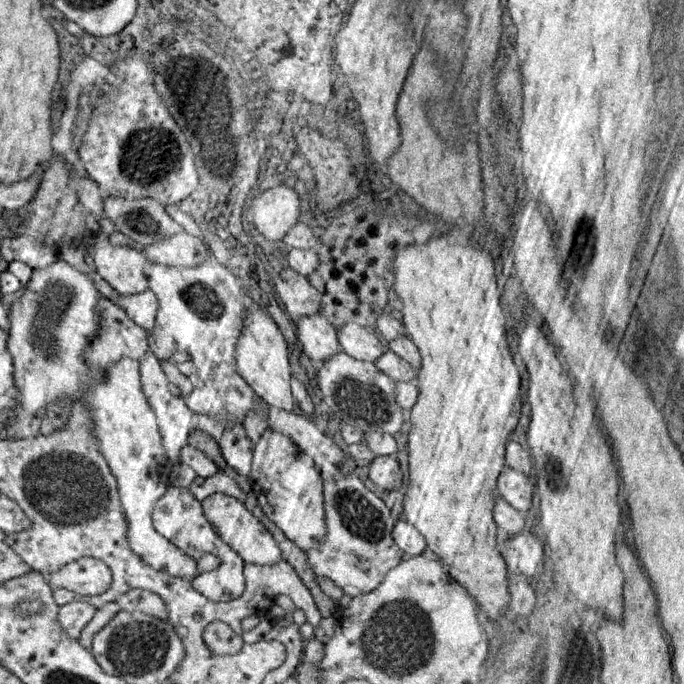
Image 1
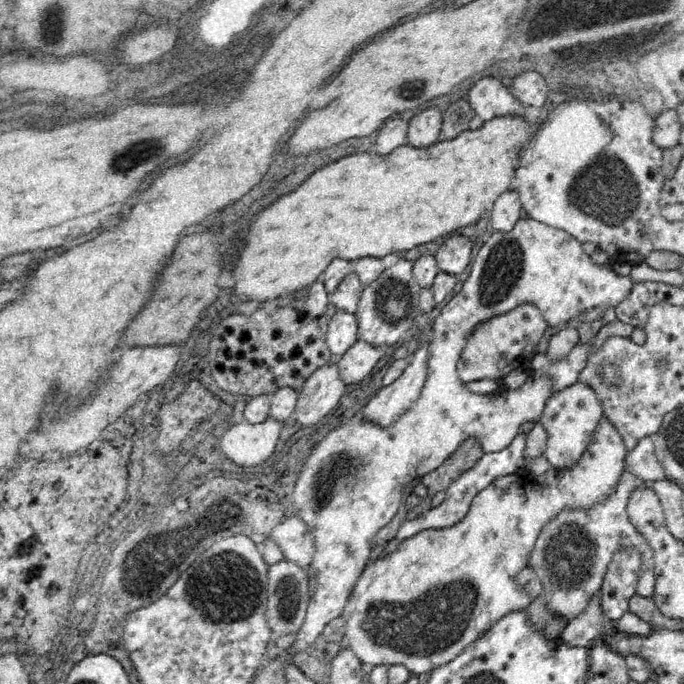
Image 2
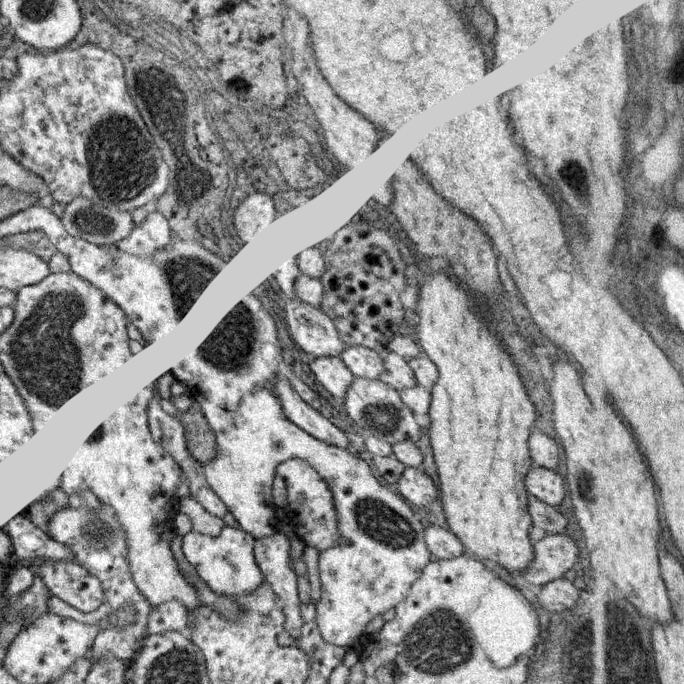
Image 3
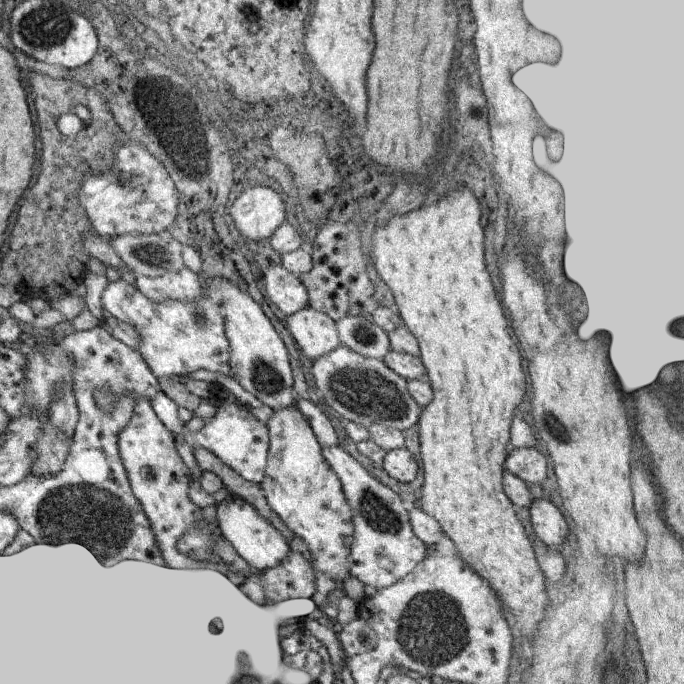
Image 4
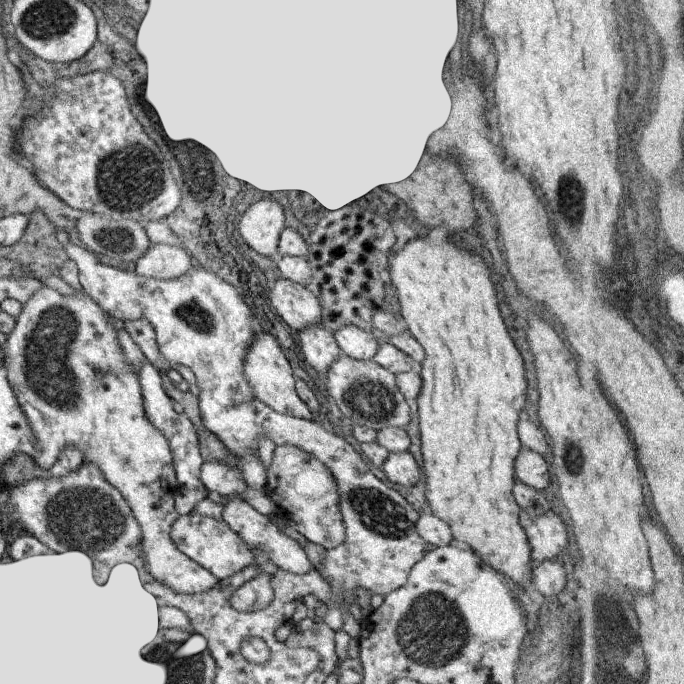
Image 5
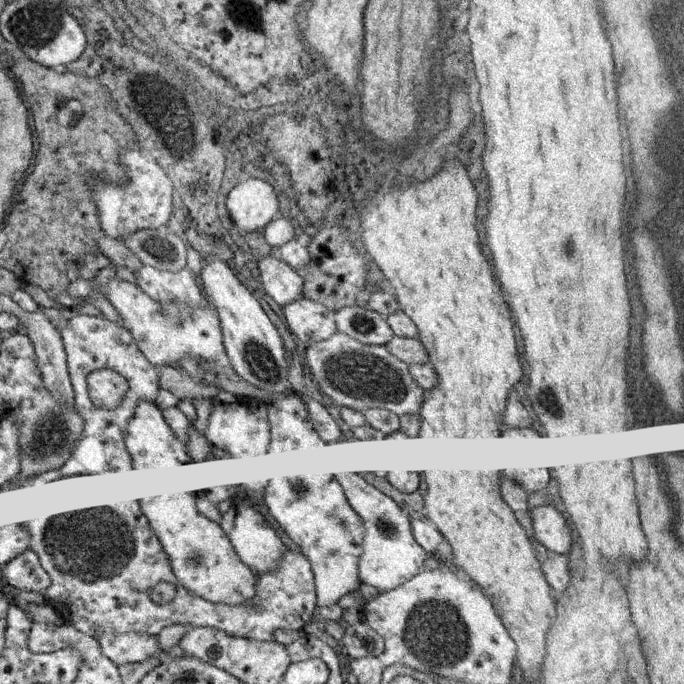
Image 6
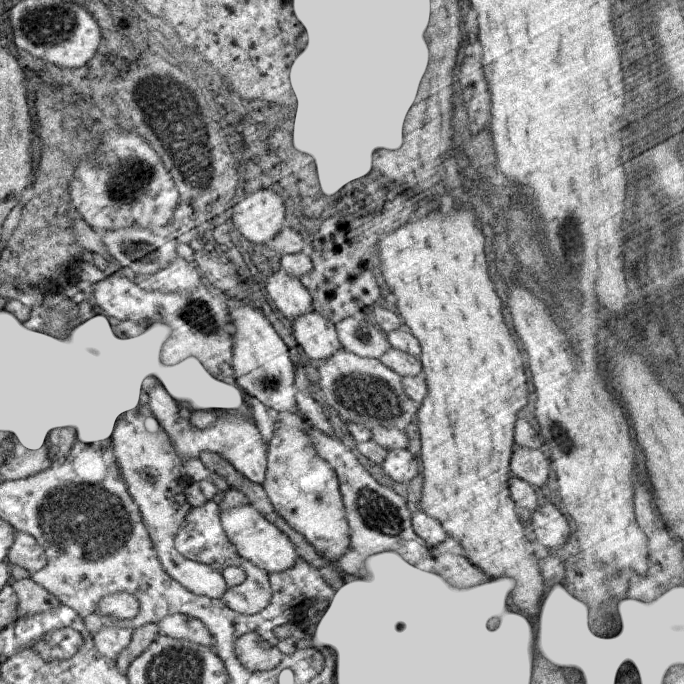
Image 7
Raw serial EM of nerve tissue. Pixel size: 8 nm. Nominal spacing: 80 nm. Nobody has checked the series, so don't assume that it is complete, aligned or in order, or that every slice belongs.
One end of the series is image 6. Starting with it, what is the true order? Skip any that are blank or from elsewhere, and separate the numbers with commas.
6, 4, 7, 1, 5, 2, 3

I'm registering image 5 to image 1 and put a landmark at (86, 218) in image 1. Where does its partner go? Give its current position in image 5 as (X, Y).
(73, 249)

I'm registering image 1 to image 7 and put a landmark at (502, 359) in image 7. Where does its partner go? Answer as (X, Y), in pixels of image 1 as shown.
(499, 378)

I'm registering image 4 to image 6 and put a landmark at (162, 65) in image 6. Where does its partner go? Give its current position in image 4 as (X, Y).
(168, 72)

